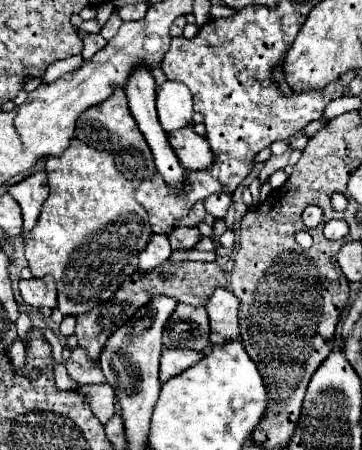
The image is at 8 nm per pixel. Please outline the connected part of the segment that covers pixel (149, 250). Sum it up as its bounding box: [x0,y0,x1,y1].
[138,235,172,273]

